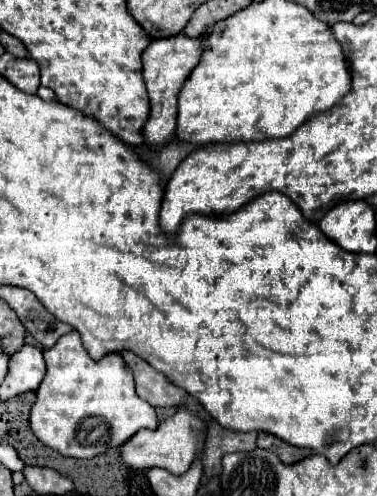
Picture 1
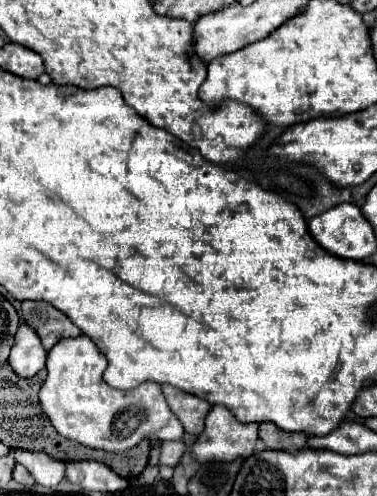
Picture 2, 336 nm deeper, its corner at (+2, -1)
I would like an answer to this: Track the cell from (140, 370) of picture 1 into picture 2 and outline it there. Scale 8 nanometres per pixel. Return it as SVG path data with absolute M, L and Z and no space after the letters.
M163 384L161 390L163 390L163 396L165 396L171 412L175 412L175 416L181 420L185 432L195 434L195 436L201 434L201 430L205 426L205 416L211 410L211 404L193 394L181 392L179 388L169 386L169 384Z

